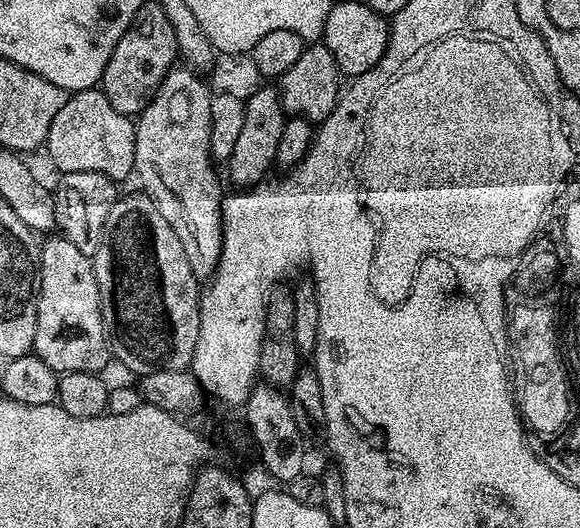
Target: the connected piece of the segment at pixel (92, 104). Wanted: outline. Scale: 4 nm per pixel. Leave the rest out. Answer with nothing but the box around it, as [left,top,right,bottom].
[44,89,135,181]

